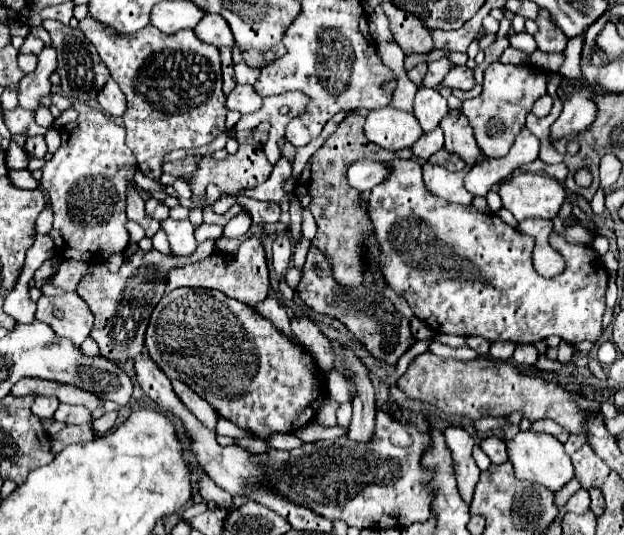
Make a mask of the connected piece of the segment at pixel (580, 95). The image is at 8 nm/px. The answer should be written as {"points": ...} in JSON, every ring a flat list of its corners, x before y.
{"points":[[575,82,575,88,569,92,569,98,563,104,563,112,557,118,557,122,551,126,551,140,559,140,559,138,569,138,575,132,583,132,585,128,591,126,597,108,595,104,589,100,589,96,593,94,591,88,583,86,581,82]]}

